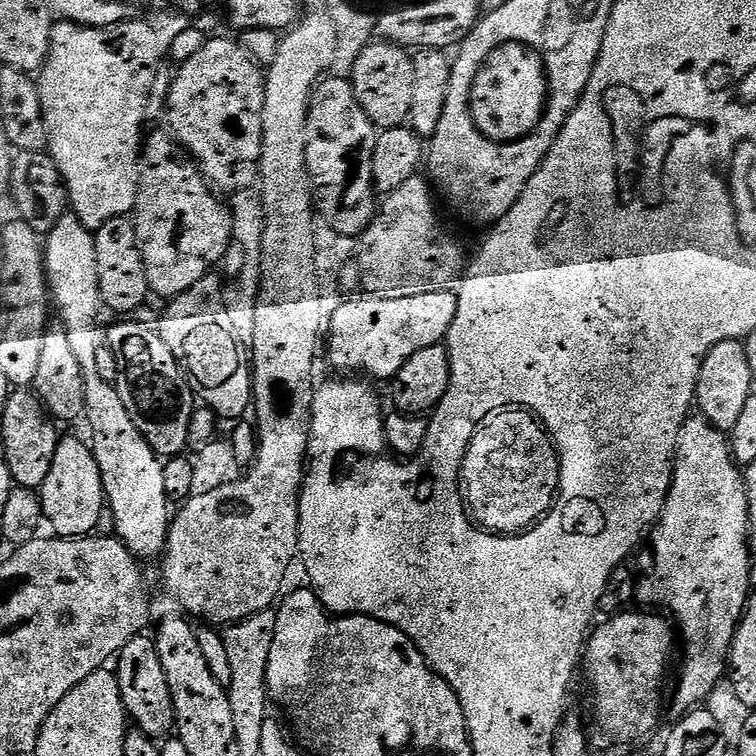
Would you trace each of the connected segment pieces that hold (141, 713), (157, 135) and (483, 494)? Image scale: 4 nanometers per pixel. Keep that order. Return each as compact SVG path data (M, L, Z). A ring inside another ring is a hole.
M144 634L136 636L120 651L115 661L114 675L129 721L151 740L160 742L173 735L176 715L170 698L170 686L166 686L166 670L162 670L162 661L158 659L155 639L148 637L147 640L146 637Z
M149 131L142 144L134 223L151 295L175 298L209 275L234 241L229 205L215 196L188 153L178 150L171 131L163 131Z
M505 410L477 431L466 450L460 478L468 514L485 533L519 536L535 528L552 511L560 490L560 459L541 421L530 412Z

